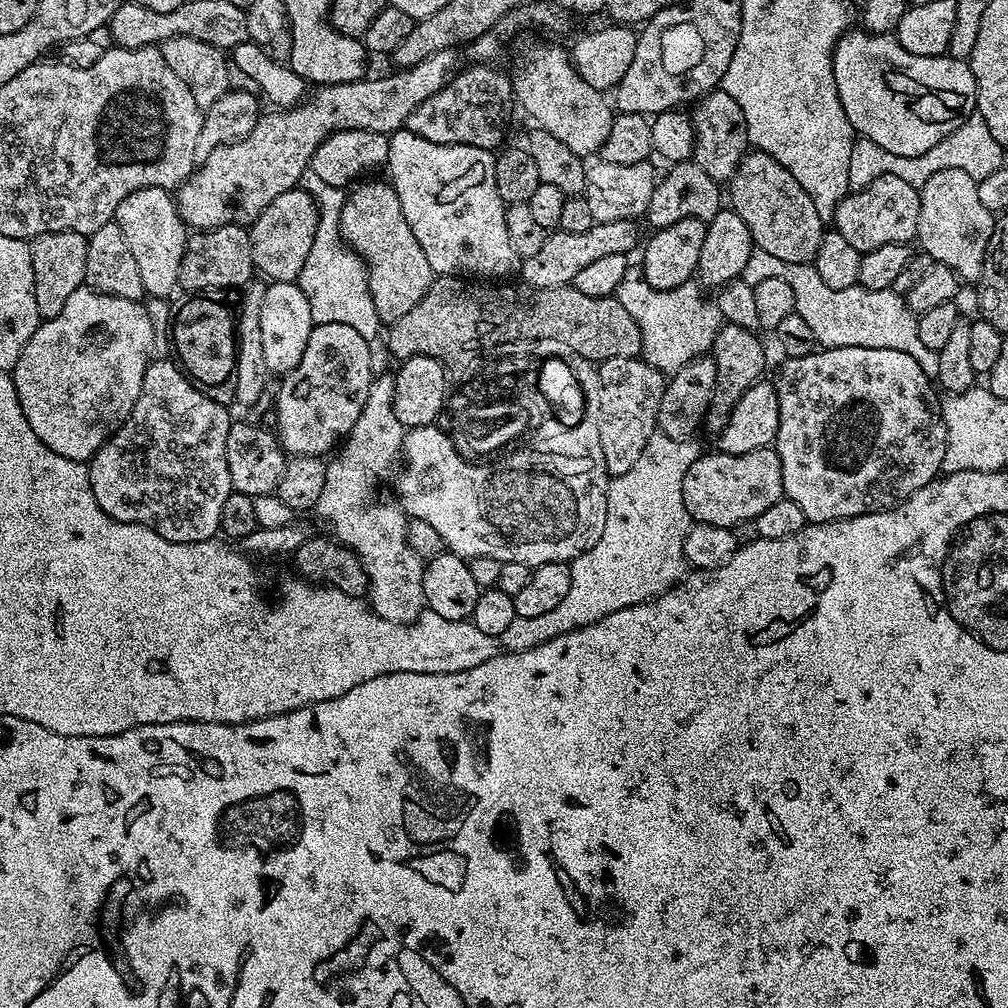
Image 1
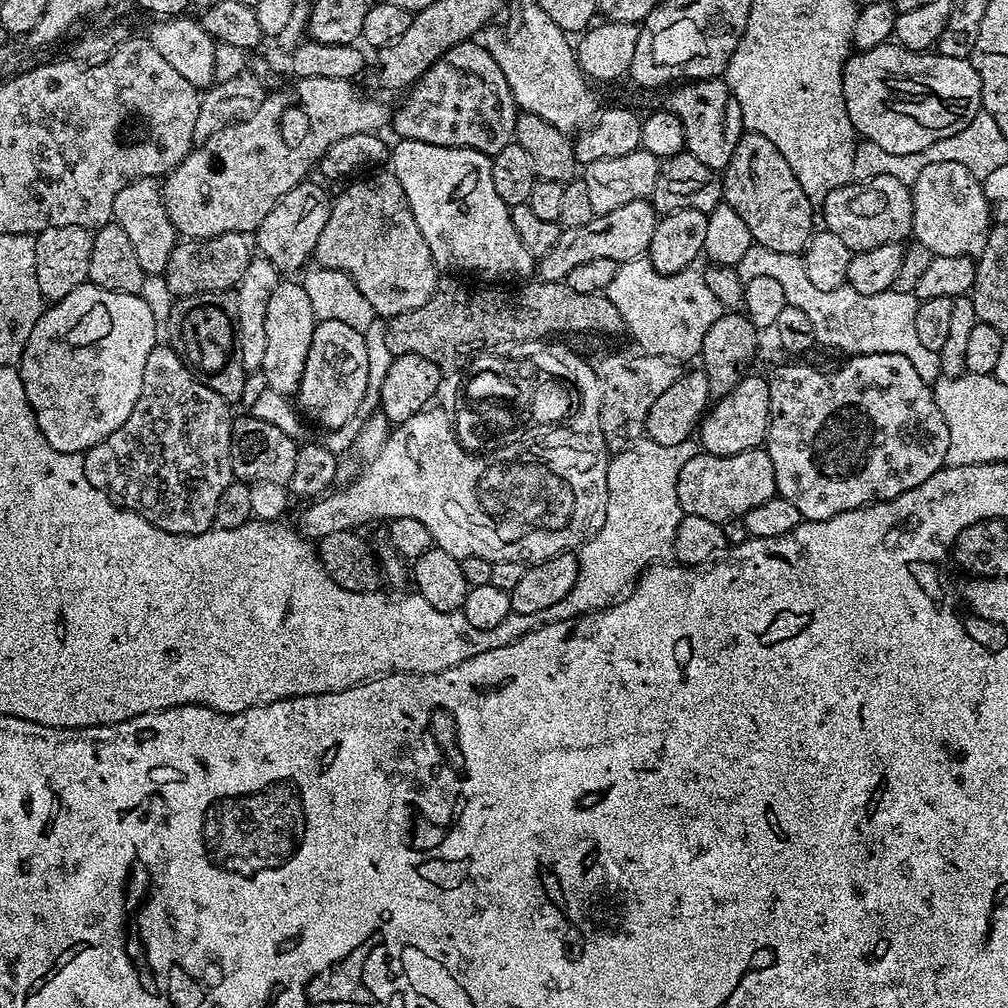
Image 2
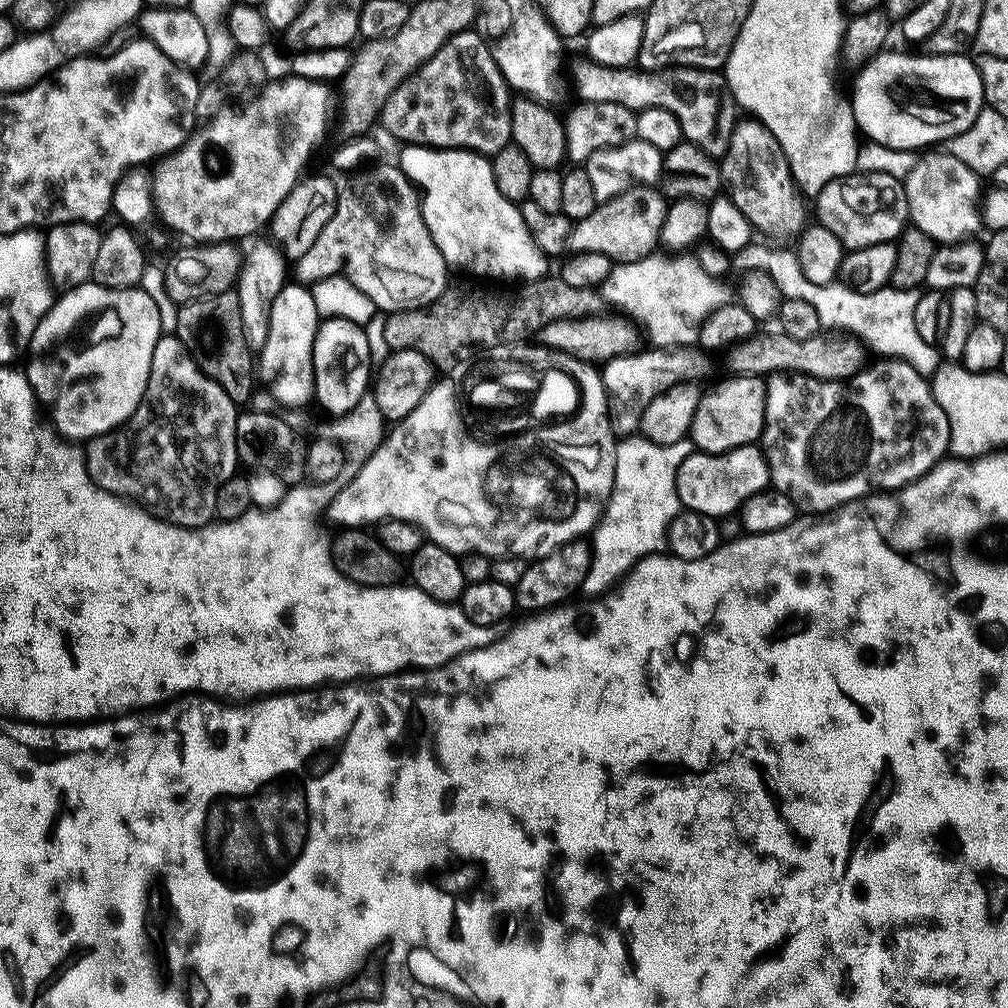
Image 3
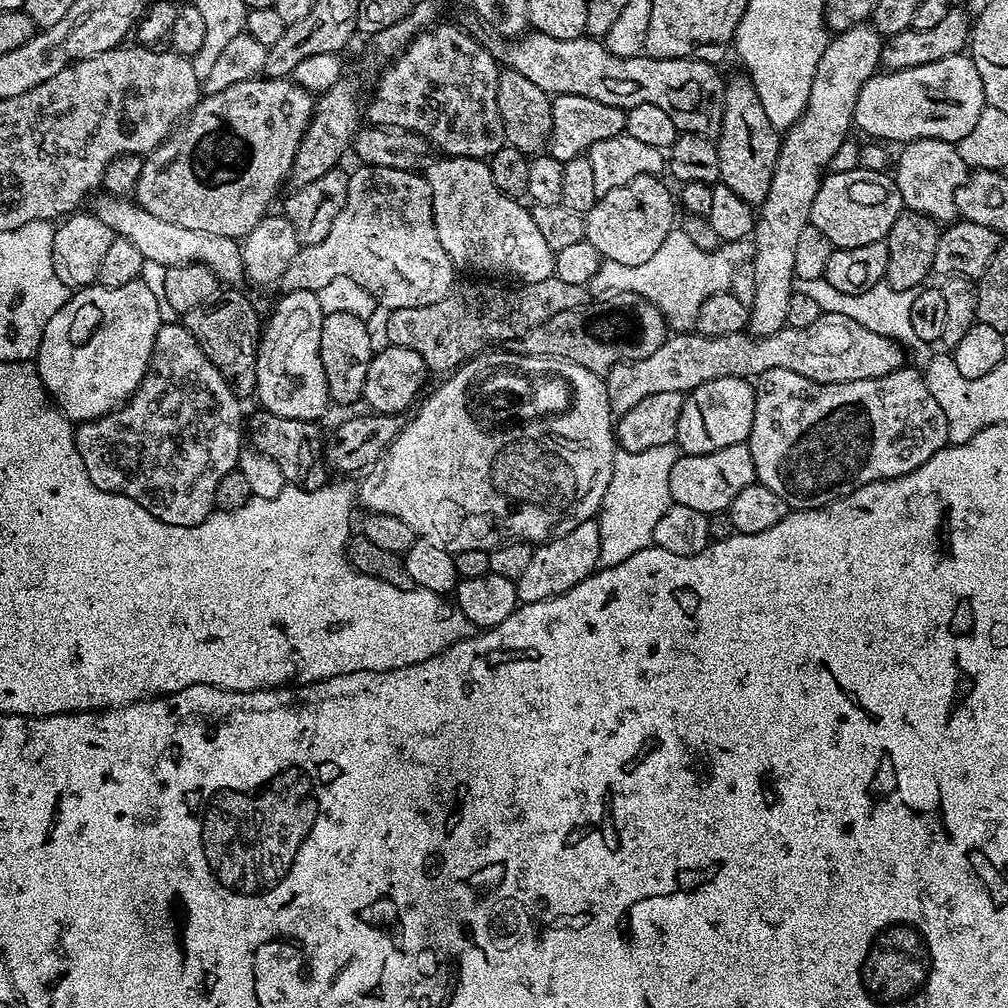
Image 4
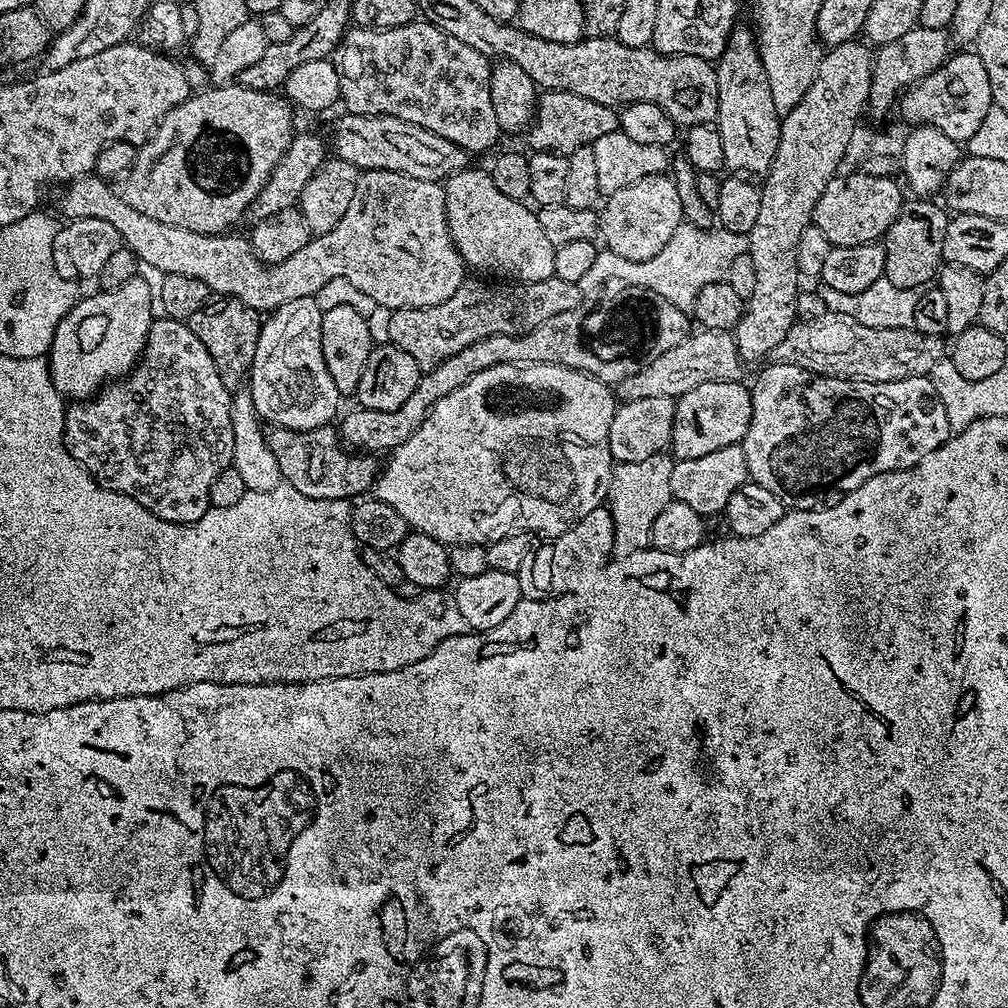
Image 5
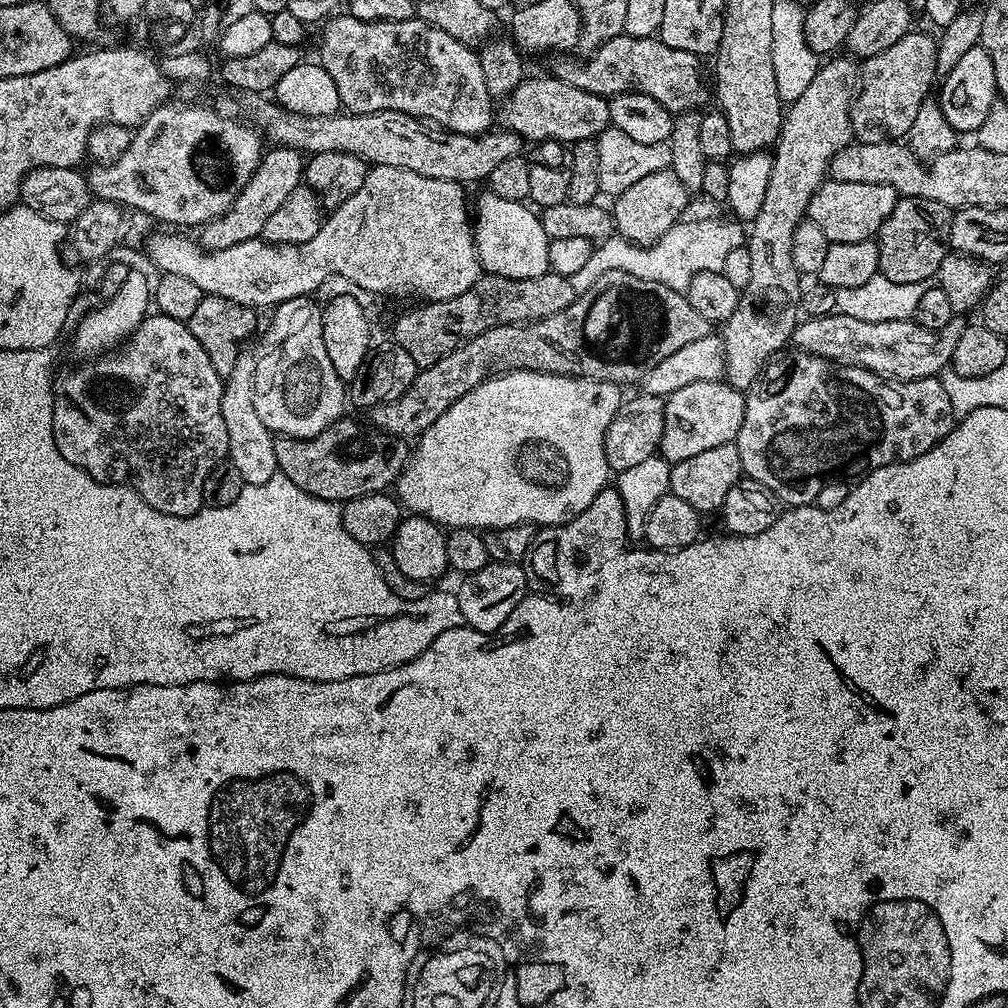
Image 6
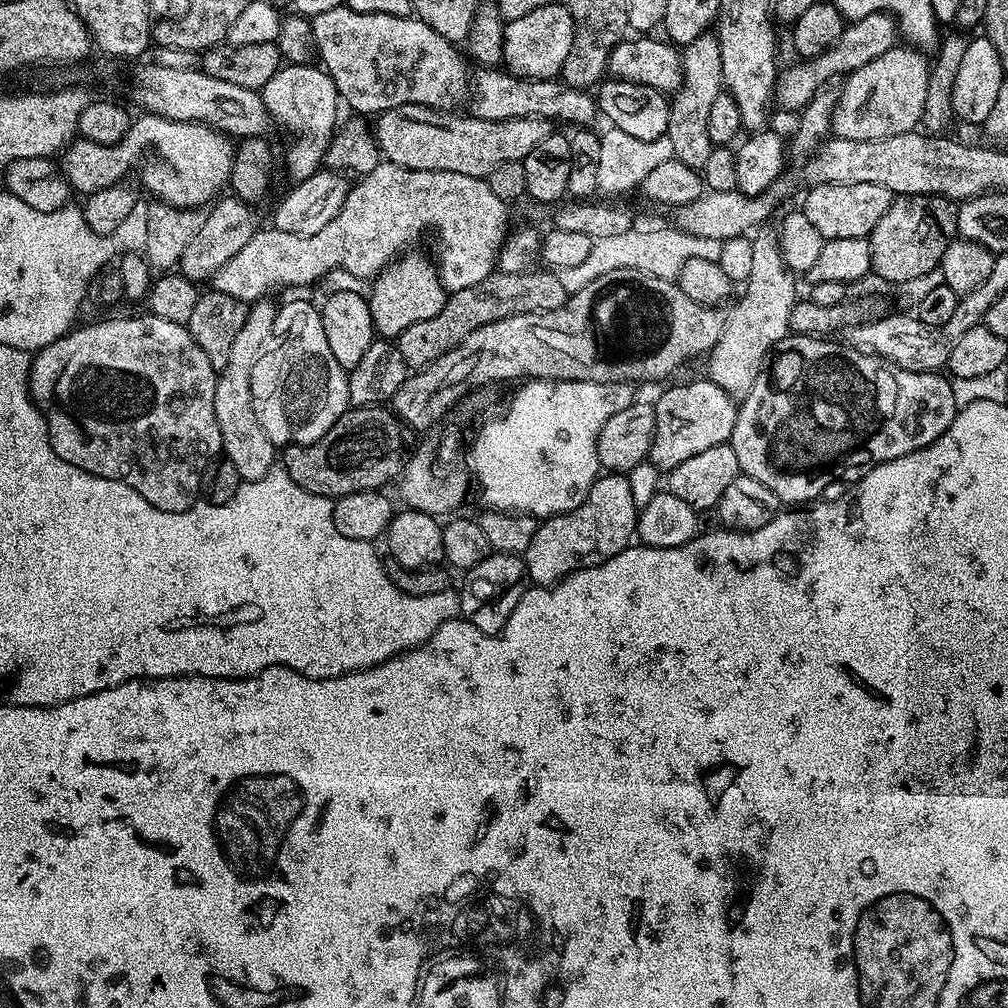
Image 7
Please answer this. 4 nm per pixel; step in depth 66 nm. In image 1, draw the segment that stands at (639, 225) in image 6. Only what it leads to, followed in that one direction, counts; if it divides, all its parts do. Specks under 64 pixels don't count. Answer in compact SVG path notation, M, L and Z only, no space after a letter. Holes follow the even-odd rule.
M631 220L618 222L595 223L590 230L582 230L582 234L570 234L552 230L545 235L542 247L534 255L525 257L520 264L520 275L523 283L533 288L544 289L569 285L578 272L595 259L607 254L631 253L636 244L636 227Z

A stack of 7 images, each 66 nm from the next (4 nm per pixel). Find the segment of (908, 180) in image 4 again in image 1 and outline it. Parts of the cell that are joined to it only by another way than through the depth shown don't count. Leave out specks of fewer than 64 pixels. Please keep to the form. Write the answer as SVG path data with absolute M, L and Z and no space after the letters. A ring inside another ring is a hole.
M940 170L921 185L917 243L935 263L954 269L963 281L975 282L980 277L986 245L993 230L995 215L978 195L978 183L964 170Z

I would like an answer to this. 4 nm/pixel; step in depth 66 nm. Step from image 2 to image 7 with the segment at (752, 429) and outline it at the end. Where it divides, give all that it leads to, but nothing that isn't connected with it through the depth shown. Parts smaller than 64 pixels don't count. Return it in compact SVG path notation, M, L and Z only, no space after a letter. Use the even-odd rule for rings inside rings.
M707 378L692 380L689 384L676 384L673 388L666 389L654 400L654 407L656 425L648 460L661 473L667 474L674 466L682 466L686 458L694 458L694 454L702 454L702 450L710 450L710 446L731 441L737 401Z

